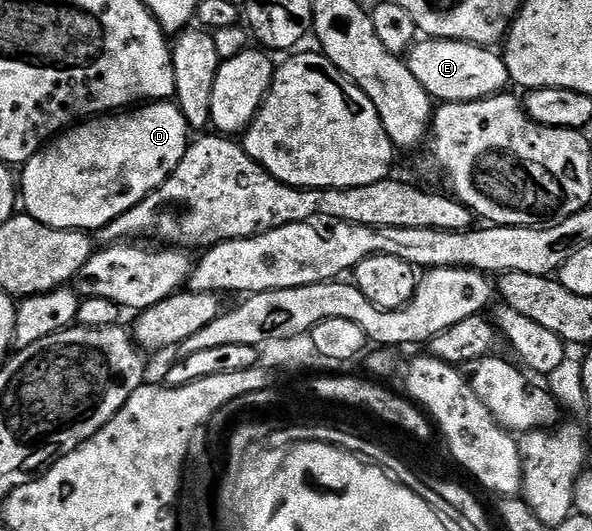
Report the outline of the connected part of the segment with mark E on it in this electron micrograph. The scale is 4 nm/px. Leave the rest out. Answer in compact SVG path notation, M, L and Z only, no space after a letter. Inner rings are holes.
M422 39L411 47L408 64L412 75L420 79L420 87L424 87L424 91L428 91L435 102L483 101L495 97L511 84L505 56L501 52L494 52L498 51L467 41Z

